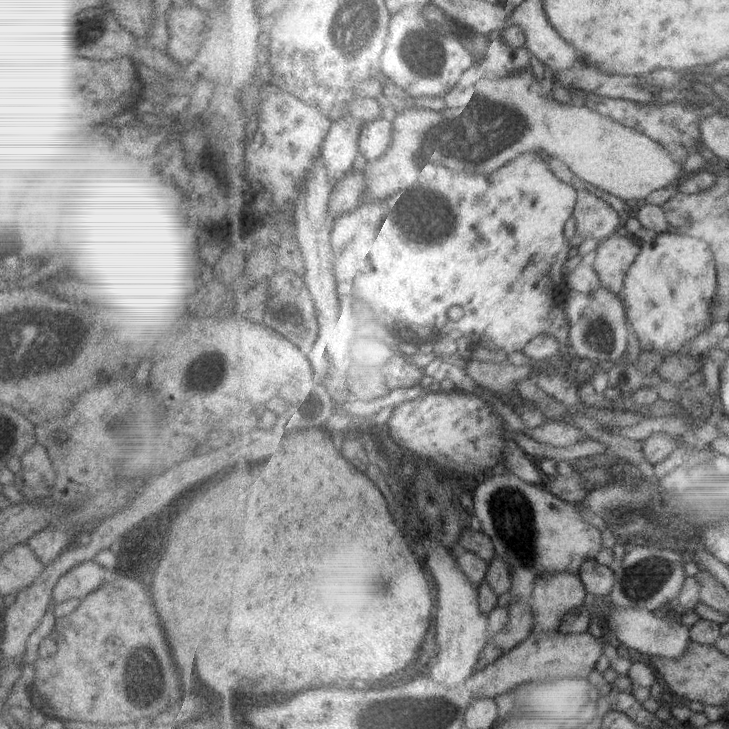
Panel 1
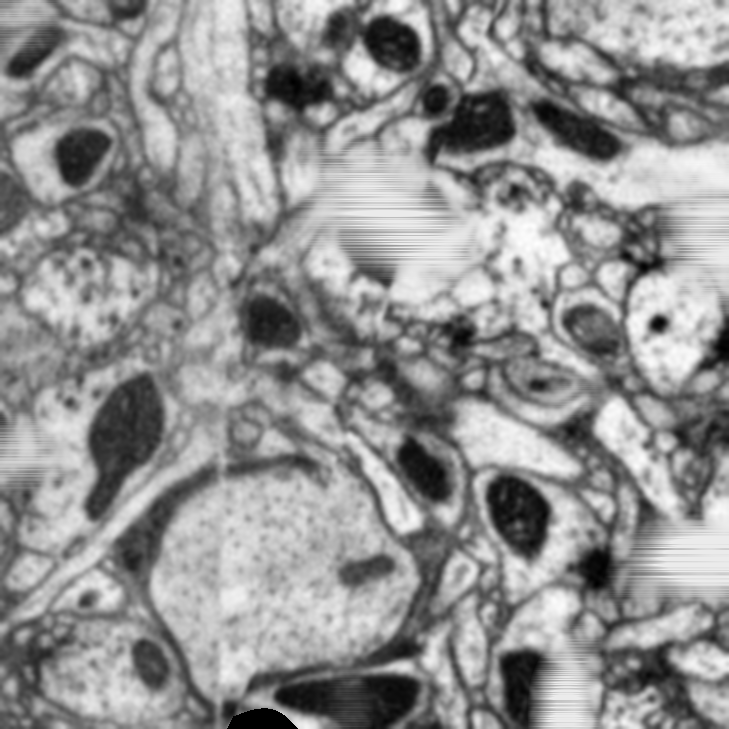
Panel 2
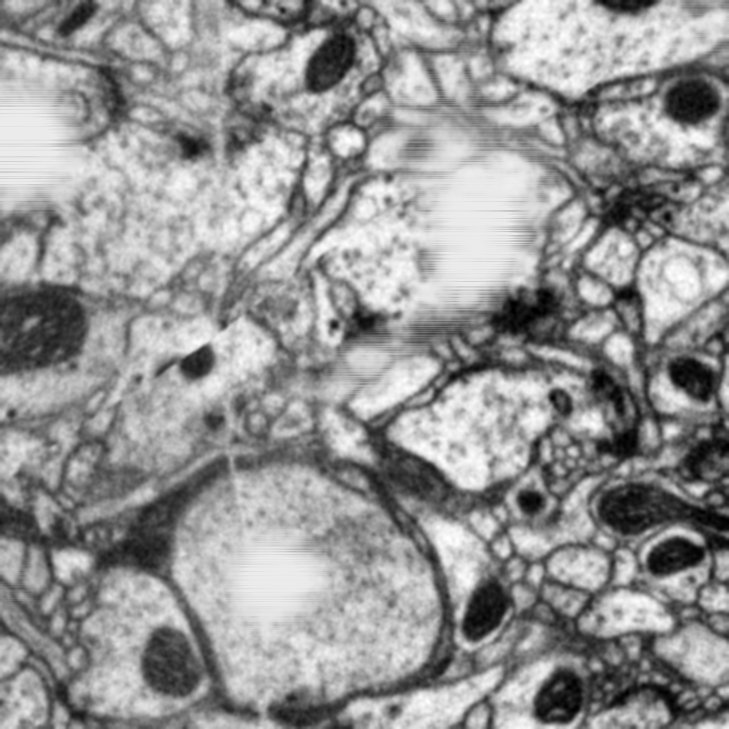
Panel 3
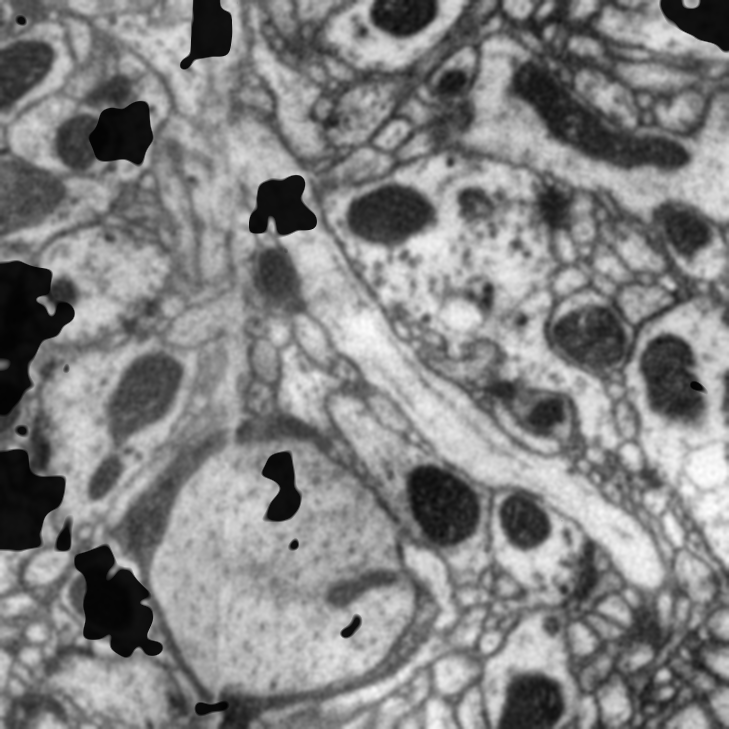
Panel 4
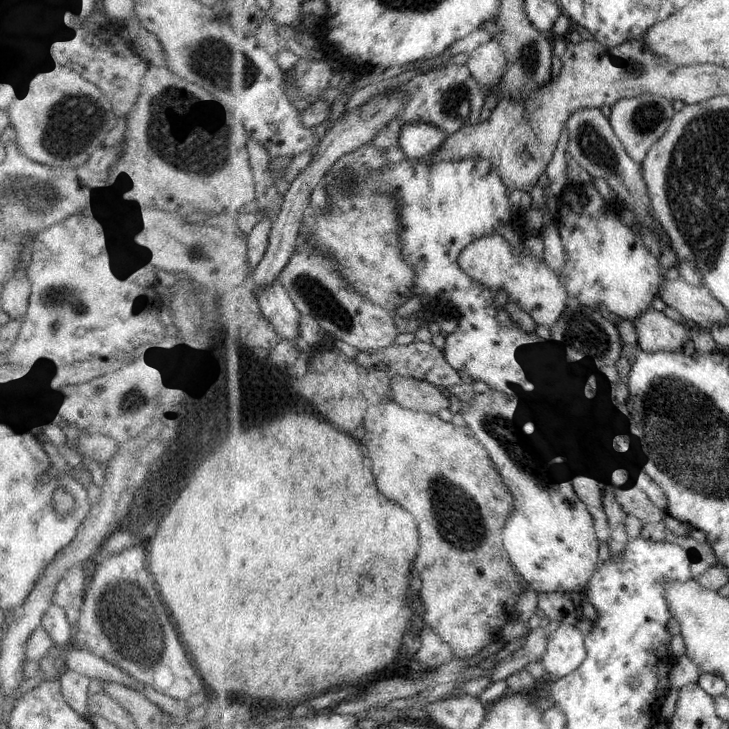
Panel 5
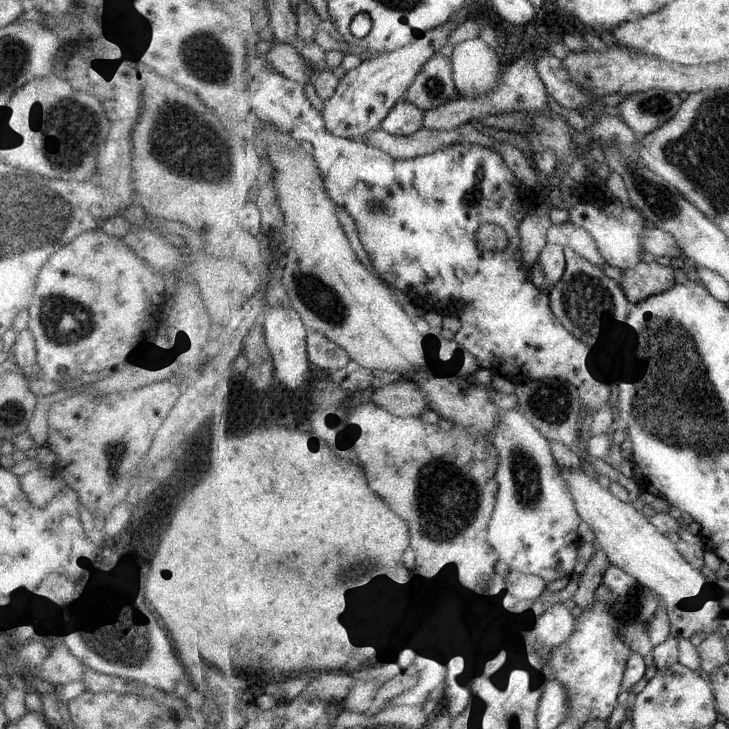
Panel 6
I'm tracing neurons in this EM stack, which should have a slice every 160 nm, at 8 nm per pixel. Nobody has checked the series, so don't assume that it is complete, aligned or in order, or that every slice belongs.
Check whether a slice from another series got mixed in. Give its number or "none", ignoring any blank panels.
none

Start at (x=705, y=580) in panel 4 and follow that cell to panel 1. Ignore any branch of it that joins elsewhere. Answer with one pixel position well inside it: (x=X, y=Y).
(x=714, y=593)

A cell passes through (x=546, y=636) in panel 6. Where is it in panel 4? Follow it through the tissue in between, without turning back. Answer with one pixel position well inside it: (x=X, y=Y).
(x=585, y=641)

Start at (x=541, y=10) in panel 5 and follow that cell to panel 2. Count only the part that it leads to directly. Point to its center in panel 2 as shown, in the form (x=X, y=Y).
(x=477, y=26)

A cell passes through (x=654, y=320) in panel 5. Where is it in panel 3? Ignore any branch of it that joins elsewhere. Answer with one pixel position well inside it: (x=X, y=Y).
(x=614, y=255)

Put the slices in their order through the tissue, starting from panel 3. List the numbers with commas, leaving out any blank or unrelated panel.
3, 1, 2, 4, 6, 5

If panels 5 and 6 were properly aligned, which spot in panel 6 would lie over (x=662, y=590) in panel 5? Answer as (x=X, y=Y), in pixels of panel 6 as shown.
(x=643, y=559)

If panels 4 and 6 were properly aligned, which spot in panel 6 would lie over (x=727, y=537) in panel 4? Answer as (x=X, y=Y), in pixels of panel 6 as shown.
(x=721, y=527)

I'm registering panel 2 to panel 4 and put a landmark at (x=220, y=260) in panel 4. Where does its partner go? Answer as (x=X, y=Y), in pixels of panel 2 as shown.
(x=209, y=283)

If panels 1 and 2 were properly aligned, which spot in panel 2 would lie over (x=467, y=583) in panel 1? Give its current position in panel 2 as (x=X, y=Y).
(x=463, y=565)

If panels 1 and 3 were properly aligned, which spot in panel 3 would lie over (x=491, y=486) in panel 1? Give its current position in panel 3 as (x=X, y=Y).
(x=509, y=484)

